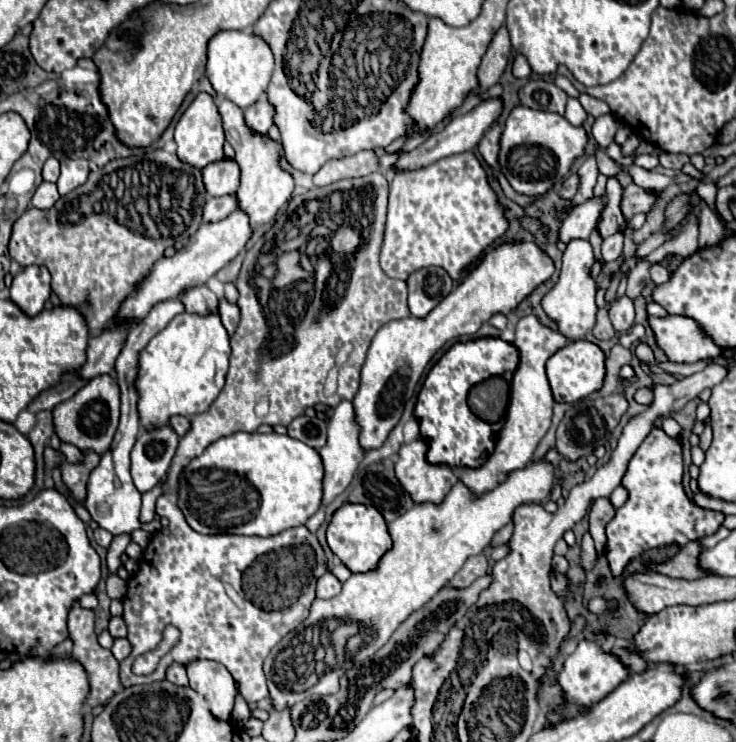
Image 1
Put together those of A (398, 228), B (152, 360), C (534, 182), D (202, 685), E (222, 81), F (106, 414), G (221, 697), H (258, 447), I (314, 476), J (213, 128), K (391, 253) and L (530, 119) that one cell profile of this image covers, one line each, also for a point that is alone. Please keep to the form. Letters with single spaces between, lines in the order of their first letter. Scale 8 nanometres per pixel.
A K
B
C L
D G
E
F
H I
J

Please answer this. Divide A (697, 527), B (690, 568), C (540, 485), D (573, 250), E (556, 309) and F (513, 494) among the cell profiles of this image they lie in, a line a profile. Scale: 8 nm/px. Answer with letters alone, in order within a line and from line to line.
A
B
C F
D E

